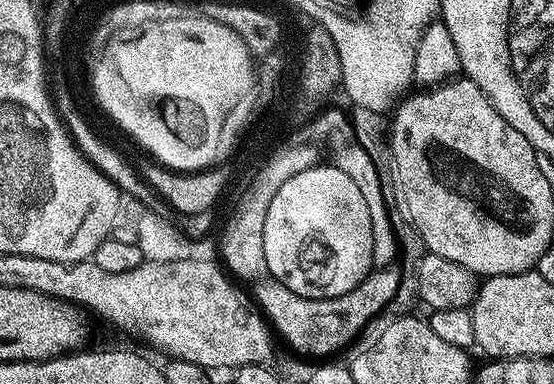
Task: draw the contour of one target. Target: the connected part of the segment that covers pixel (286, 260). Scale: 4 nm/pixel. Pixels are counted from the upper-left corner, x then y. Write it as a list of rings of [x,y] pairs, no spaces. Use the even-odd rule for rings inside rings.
[[[320,163],[301,171],[299,175],[295,175],[287,183],[282,184],[281,189],[273,198],[273,203],[269,206],[268,215],[265,220],[265,260],[269,263],[269,271],[271,275],[276,276],[291,292],[295,292],[299,296],[308,297],[311,300],[333,299],[334,297],[342,298],[345,293],[351,293],[359,284],[367,281],[367,273],[371,269],[371,260],[373,259],[373,230],[370,222],[369,209],[361,190],[357,187],[357,183],[353,179],[349,179],[349,175],[343,171],[334,169],[328,163]]]

